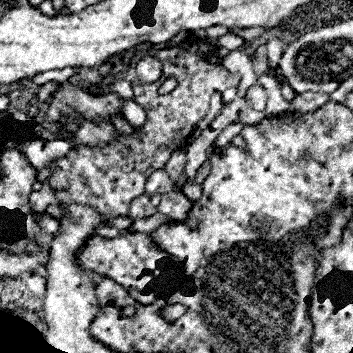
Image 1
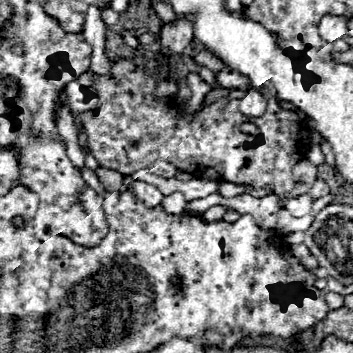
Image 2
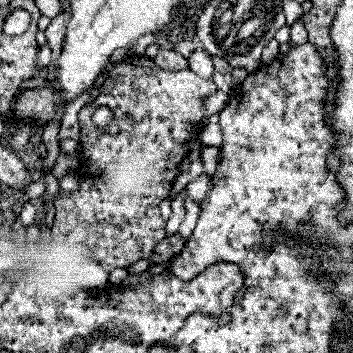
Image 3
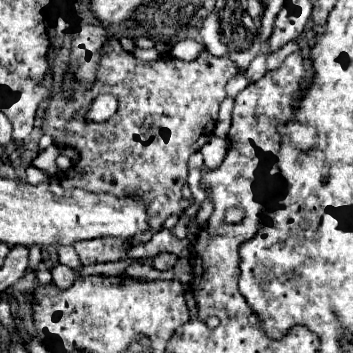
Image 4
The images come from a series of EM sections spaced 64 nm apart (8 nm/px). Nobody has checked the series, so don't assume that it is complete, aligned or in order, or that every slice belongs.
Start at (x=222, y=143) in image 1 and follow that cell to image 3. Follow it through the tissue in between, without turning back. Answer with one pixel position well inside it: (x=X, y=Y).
(x=212, y=156)

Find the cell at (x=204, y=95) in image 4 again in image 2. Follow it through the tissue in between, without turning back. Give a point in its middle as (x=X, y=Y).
(x=127, y=130)

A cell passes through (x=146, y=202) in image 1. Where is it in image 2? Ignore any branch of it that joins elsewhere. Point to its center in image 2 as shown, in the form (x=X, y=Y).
(x=112, y=181)

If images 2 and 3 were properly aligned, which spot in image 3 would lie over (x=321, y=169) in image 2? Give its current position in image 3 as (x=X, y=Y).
(x=168, y=45)

